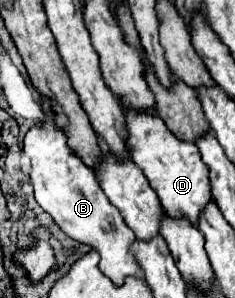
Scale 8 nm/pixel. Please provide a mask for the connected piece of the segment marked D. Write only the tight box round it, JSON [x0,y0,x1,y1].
[124,108,212,224]

